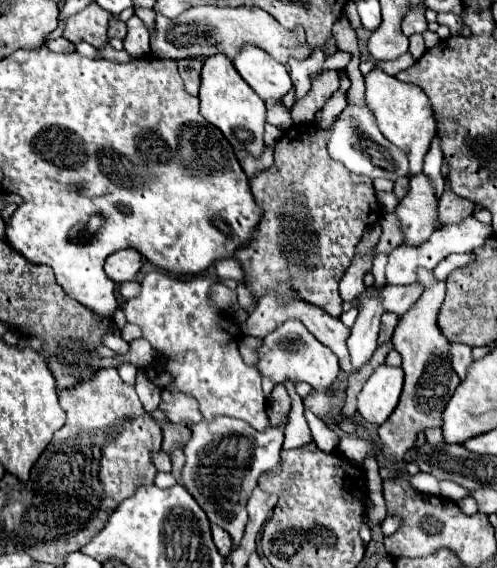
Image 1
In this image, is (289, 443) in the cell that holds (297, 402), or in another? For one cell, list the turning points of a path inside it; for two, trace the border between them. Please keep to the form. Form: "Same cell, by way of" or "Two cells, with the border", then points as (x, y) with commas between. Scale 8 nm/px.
Same cell, by way of (297, 423)

